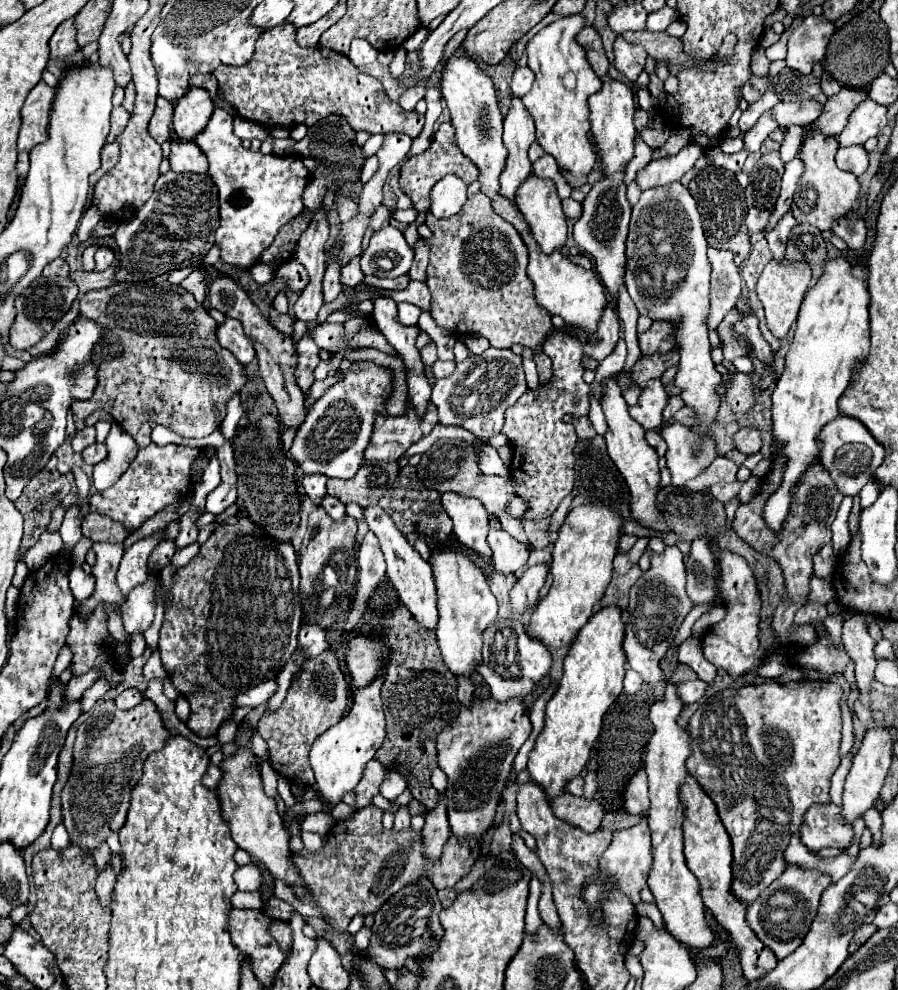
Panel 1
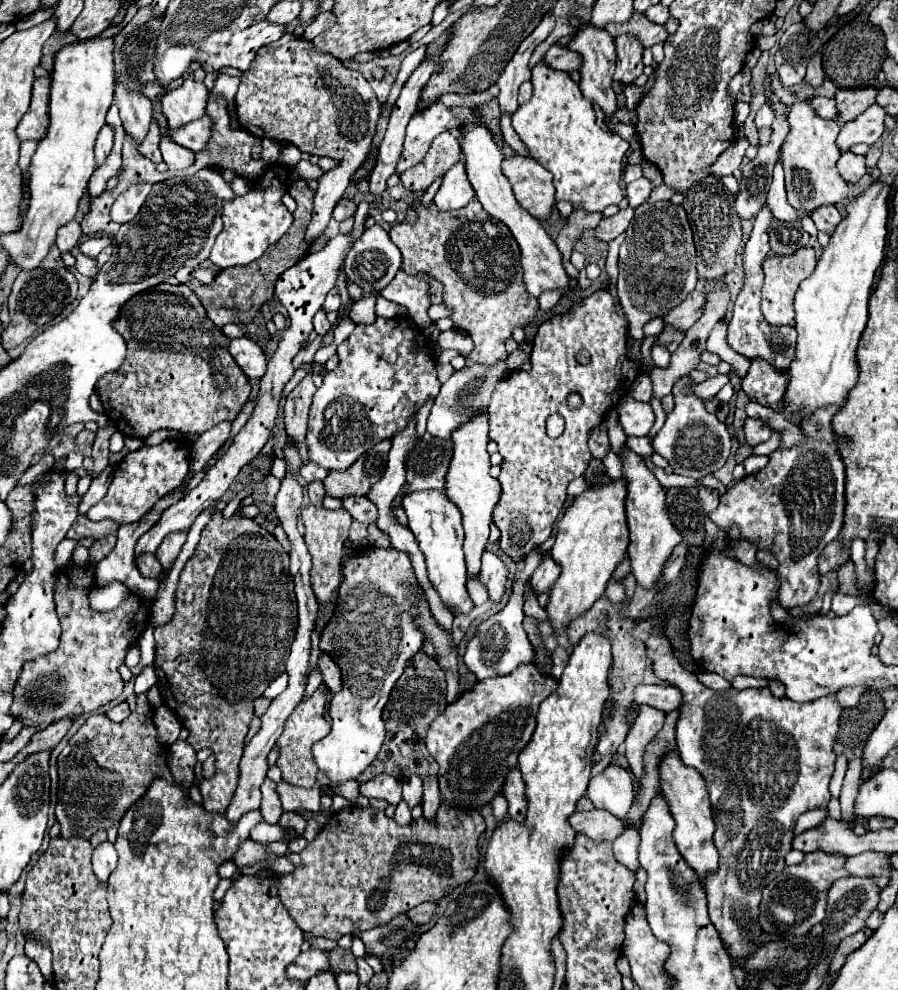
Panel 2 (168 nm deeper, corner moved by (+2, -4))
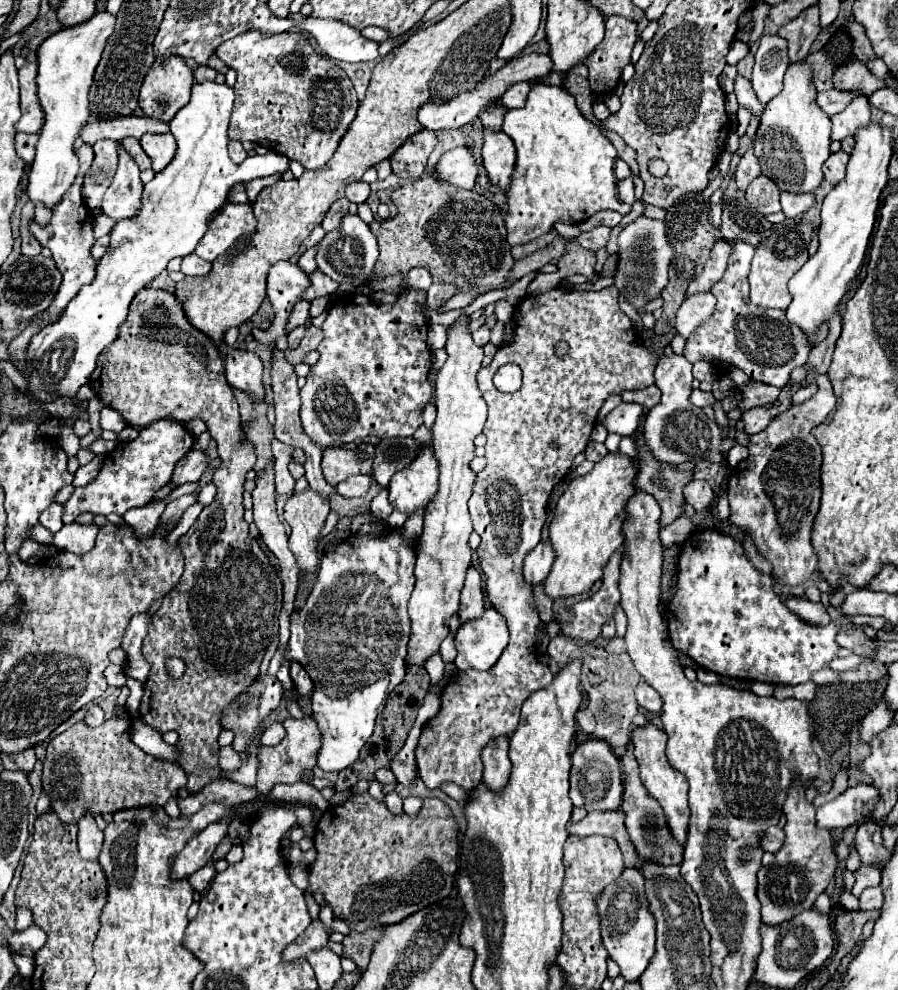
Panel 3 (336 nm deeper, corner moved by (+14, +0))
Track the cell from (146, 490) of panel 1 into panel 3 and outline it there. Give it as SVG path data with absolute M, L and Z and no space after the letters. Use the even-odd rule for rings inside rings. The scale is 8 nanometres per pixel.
M160 420L140 430L140 436L132 442L118 442L116 450L106 454L102 470L98 476L86 484L74 490L70 500L66 502L66 512L62 516L64 524L74 522L80 514L92 512L92 514L120 514L124 516L130 508L148 504L154 494L170 482L172 470L176 462L194 446L194 436L178 422L172 420Z

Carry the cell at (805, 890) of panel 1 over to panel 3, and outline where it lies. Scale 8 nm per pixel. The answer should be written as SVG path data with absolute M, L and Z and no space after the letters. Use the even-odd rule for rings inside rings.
M790 788L790 796L784 804L786 844L776 852L774 862L758 872L758 900L762 904L764 924L776 926L804 910L810 910L826 886L836 880L838 856L832 834L828 828L816 824L816 810L806 802L804 790L806 788Z

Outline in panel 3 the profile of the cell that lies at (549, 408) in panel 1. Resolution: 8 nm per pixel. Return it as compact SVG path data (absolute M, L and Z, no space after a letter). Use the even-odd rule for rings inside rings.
M614 286L602 288L602 290L598 290L598 292L594 292L594 290L564 290L564 288L556 288L556 290L550 290L550 292L540 294L540 296L536 296L536 298L534 298L534 296L526 296L526 298L518 304L518 308L516 308L516 312L514 312L514 322L516 322L516 340L514 340L510 346L500 346L498 352L496 352L496 356L494 356L494 360L492 360L492 364L490 364L488 368L480 368L480 372L478 372L478 386L480 386L480 392L482 392L482 396L484 396L484 400L486 400L486 404L488 404L488 420L486 420L486 426L484 426L484 434L486 434L486 438L488 438L488 442L486 442L486 468L484 468L482 472L478 472L478 482L476 482L476 486L474 486L474 494L472 494L472 498L468 500L470 516L472 516L472 522L474 522L474 532L478 532L480 538L482 538L482 542L480 542L480 546L478 546L478 556L480 556L482 572L484 572L484 578L486 578L486 580L484 580L486 596L488 596L490 604L492 604L494 608L498 608L498 612L504 614L504 618L506 618L506 622L508 622L508 630L510 630L510 644L506 646L506 652L502 652L500 660L498 660L490 670L484 670L484 672L480 672L480 670L456 672L456 674L452 676L452 680L448 682L448 686L444 688L444 692L442 692L442 706L440 706L440 712L438 712L432 720L428 720L428 722L422 726L422 734L420 734L420 740L418 740L418 746L416 746L416 762L418 762L418 774L420 774L420 778L424 780L424 784L426 784L428 788L440 788L440 784L444 784L446 780L452 780L452 782L456 782L458 786L462 786L462 788L468 790L468 792L474 790L474 788L482 782L482 770L484 770L484 764L482 764L482 750L484 750L488 744L492 744L494 740L498 740L500 736L510 738L510 736L516 732L516 728L518 728L518 722L520 722L520 708L522 708L524 700L526 700L532 692L536 692L536 690L540 690L540 688L546 688L546 686L552 682L554 676L552 676L550 668L548 668L546 664L540 664L540 662L536 660L536 628L538 628L538 624L540 624L540 618L538 618L536 604L534 604L534 598L532 598L532 586L526 584L524 578L522 578L522 560L524 560L524 556L540 542L542 526L544 526L544 522L546 522L546 506L548 506L550 492L552 492L552 488L564 478L564 474L568 472L572 460L574 460L580 452L584 452L584 448L586 448L586 444L588 444L588 438L590 438L590 432L592 432L594 422L596 422L596 414L598 414L600 406L604 404L604 400L606 400L608 396L620 394L620 392L624 392L624 390L638 390L638 388L646 388L646 386L654 384L654 368L656 368L656 362L658 362L658 360L656 360L646 348L642 348L642 346L636 344L636 332L632 330L630 318L628 318L628 316L620 310L620 306L618 306L618 290L616 290ZM558 342L566 342L566 344L568 344L568 352L566 352L564 356L558 356L556 350L554 350ZM510 362L518 364L518 366L522 368L522 372L524 372L522 388L520 388L518 392L514 392L514 394L500 392L500 390L494 386L494 382L492 382L496 370L498 370L500 366L504 366L504 364L510 364Z

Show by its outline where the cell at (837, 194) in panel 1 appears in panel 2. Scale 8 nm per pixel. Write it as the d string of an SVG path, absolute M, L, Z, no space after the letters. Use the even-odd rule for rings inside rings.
M810 100L792 104L788 110L788 122L790 134L778 152L778 162L782 162L786 176L788 202L798 210L798 216L808 216L812 210L826 204L844 202L848 198L848 184L836 170L836 162L840 158L836 136L840 126L834 120L820 118L810 106Z

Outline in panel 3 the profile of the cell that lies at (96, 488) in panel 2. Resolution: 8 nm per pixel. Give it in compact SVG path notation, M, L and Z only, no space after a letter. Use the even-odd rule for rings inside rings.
M54 502L50 504L50 508L46 512L42 512L42 518L40 518L40 524L46 526L50 532L58 532L62 528L62 514L64 514L64 504L60 502Z

